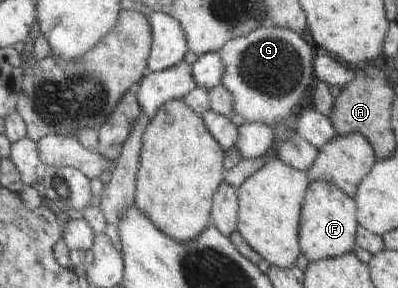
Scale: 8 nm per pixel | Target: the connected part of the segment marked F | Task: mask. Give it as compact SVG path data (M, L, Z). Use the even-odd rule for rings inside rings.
M324 182L307 184L299 215L297 244L300 254L304 256L308 263L351 252L356 228L352 199L338 191L338 188Z

